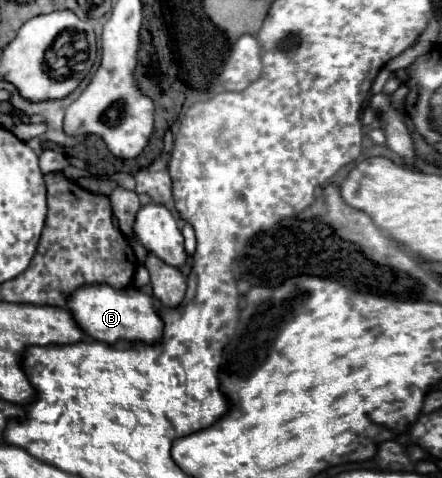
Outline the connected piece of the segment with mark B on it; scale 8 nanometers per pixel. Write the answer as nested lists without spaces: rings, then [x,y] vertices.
[[[83,284],[67,296],[67,308],[75,324],[93,340],[113,344],[117,340],[157,342],[161,338],[161,318],[155,314],[151,296],[135,288],[111,288],[109,284]]]

